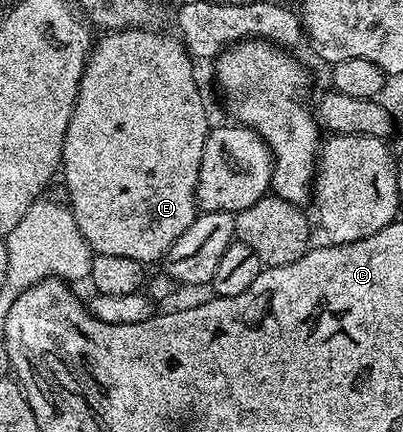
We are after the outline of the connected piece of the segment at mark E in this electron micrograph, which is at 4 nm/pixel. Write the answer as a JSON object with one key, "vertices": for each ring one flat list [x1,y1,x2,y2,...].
{"vertices":[[143,28,141,30,116,30,113,32,106,32,101,35,102,39,93,43,90,57,86,60,86,67,82,73,82,79,80,80,80,88,78,89,78,95,76,96,76,104,72,108,72,120,68,120,68,132,64,136,64,148,62,149,62,165,60,167,60,178,66,181,66,190,70,193,70,199,68,199,68,205,72,213,74,213,74,219,76,224,80,228,80,232,84,236,84,240,88,240,90,249,95,254,103,254,104,256,128,256,128,260,136,260,143,264,151,264,150,262,157,263,168,252,168,248,172,248,172,244,176,244,176,240,180,240,180,236,184,236,184,232,188,232,188,228,194,219,198,217,200,211,198,209,198,201,194,193,196,192,196,182,200,176,200,156,204,156,204,144,206,143,206,137,210,135,212,129,212,122,206,119,206,102,202,99,202,94,198,91,198,82,194,79,194,66,190,54,186,51,186,47,182,45,181,41,177,37,171,36,169,38,166,34,157,34,157,29]]}

